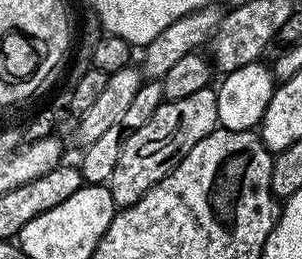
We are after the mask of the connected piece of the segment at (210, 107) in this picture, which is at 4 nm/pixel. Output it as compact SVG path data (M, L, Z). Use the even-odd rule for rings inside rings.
M211 86L198 89L190 97L178 97L165 101L161 107L154 109L154 117L142 125L122 145L122 153L118 156L118 165L114 165L114 173L108 178L106 186L114 197L117 208L123 209L134 205L162 177L166 177L206 137L218 127L218 97Z

